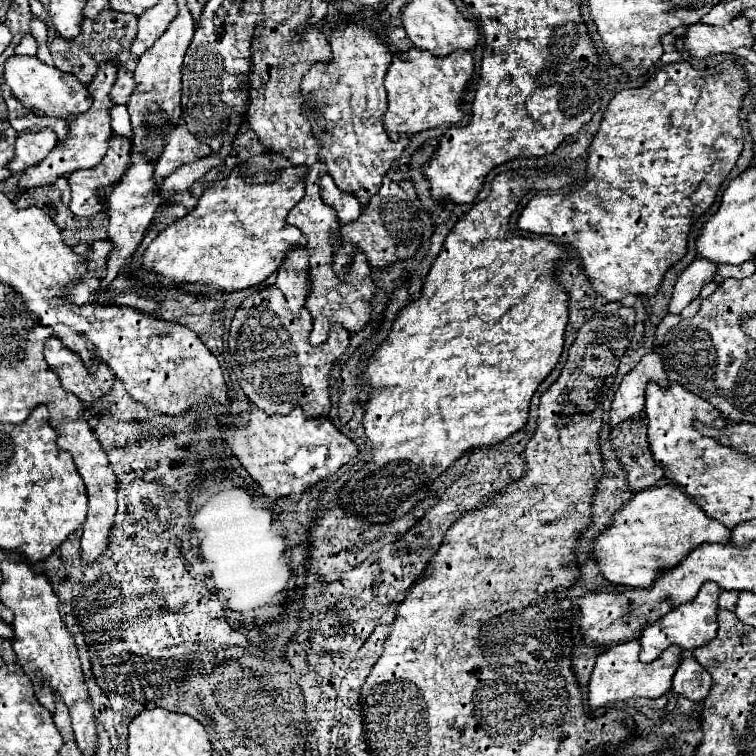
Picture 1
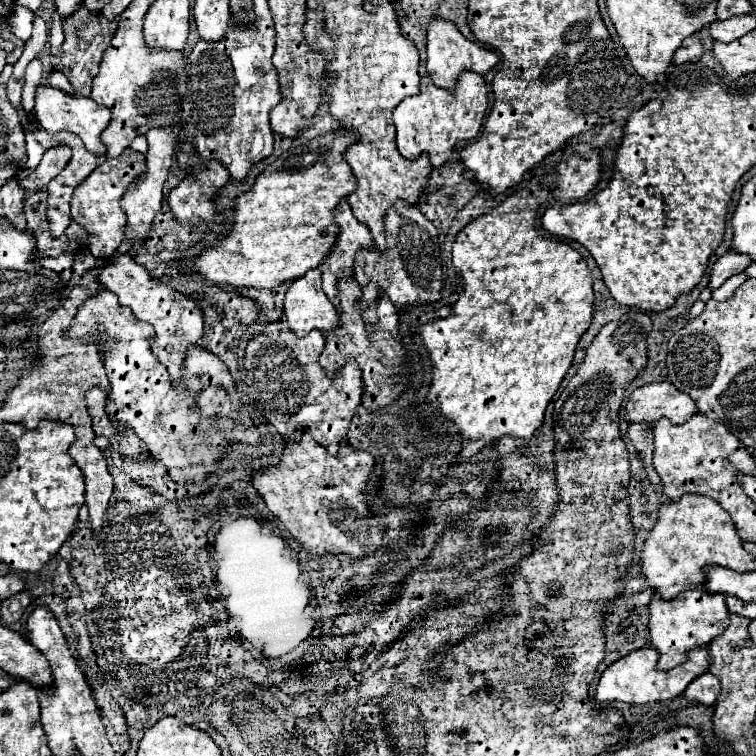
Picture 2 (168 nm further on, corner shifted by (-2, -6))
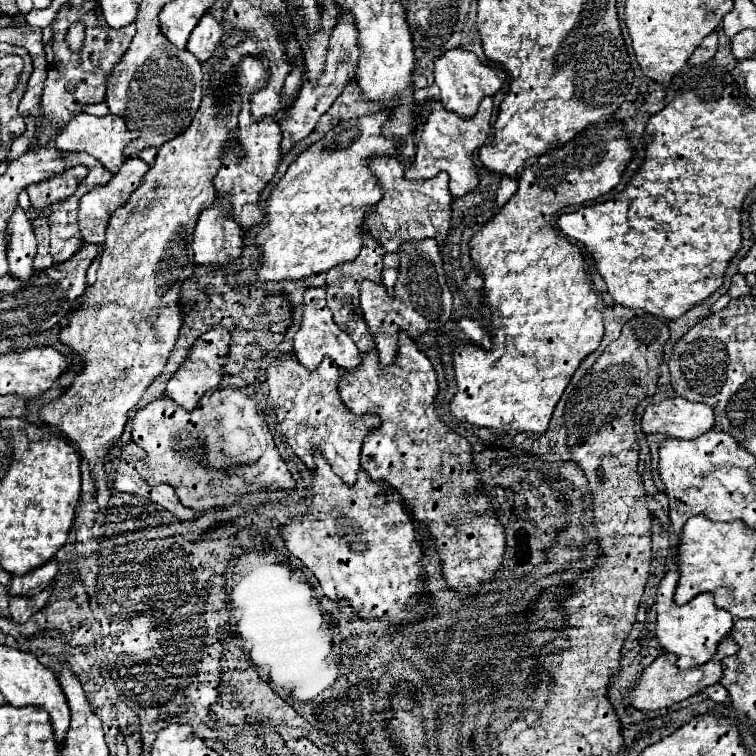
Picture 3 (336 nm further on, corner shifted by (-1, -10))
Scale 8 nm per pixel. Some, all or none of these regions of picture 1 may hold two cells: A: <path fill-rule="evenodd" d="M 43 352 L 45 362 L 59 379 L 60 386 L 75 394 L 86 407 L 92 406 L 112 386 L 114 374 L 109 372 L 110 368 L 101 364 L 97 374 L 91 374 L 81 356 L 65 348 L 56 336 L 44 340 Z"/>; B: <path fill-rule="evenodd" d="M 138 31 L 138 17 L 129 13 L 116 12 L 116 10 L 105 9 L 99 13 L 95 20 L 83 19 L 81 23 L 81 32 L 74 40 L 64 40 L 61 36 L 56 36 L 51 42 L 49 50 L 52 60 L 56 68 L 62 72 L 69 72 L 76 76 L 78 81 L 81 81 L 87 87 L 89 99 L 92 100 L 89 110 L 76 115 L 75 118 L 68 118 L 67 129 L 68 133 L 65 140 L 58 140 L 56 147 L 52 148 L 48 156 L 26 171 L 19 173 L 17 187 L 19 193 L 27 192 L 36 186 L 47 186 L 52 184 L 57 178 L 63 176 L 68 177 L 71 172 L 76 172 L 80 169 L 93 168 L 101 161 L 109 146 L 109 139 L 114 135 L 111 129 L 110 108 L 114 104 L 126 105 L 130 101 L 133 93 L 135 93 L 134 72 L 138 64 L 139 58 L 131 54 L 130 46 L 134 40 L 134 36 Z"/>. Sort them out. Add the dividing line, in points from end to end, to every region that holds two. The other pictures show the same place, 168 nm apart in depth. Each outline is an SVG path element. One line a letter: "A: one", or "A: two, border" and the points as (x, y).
A: one
B: two, border (87, 86), (103, 63), (113, 61), (116, 72), (109, 98), (114, 103)

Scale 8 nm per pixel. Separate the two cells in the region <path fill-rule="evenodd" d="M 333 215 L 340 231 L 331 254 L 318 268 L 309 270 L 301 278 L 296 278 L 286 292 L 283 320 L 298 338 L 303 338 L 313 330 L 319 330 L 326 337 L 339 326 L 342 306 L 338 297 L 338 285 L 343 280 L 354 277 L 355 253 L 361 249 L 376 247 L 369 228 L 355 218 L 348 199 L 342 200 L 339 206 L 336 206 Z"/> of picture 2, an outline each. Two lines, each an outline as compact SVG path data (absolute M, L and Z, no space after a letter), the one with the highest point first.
M348 199L336 206L333 215L340 228L339 235L331 254L318 268L322 273L323 293L340 314L339 283L354 277L355 253L361 249L373 249L376 244L369 228L355 218Z
M319 268L309 270L304 276L296 278L288 286L284 302L283 320L287 322L289 330L296 334L298 338L303 338L313 330L319 330L326 337L339 326L338 310L323 293L322 273Z

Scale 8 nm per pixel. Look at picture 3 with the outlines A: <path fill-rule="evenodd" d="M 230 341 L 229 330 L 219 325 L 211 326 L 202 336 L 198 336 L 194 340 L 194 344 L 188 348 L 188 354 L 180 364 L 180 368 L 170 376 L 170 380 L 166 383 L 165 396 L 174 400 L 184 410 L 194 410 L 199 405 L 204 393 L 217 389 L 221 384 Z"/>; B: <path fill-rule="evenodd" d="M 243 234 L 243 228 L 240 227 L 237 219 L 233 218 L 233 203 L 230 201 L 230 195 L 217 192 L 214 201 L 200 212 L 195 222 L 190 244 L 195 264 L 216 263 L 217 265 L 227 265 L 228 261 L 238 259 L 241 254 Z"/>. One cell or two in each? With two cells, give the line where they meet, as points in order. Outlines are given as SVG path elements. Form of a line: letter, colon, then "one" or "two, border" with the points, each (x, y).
A: one
B: one

